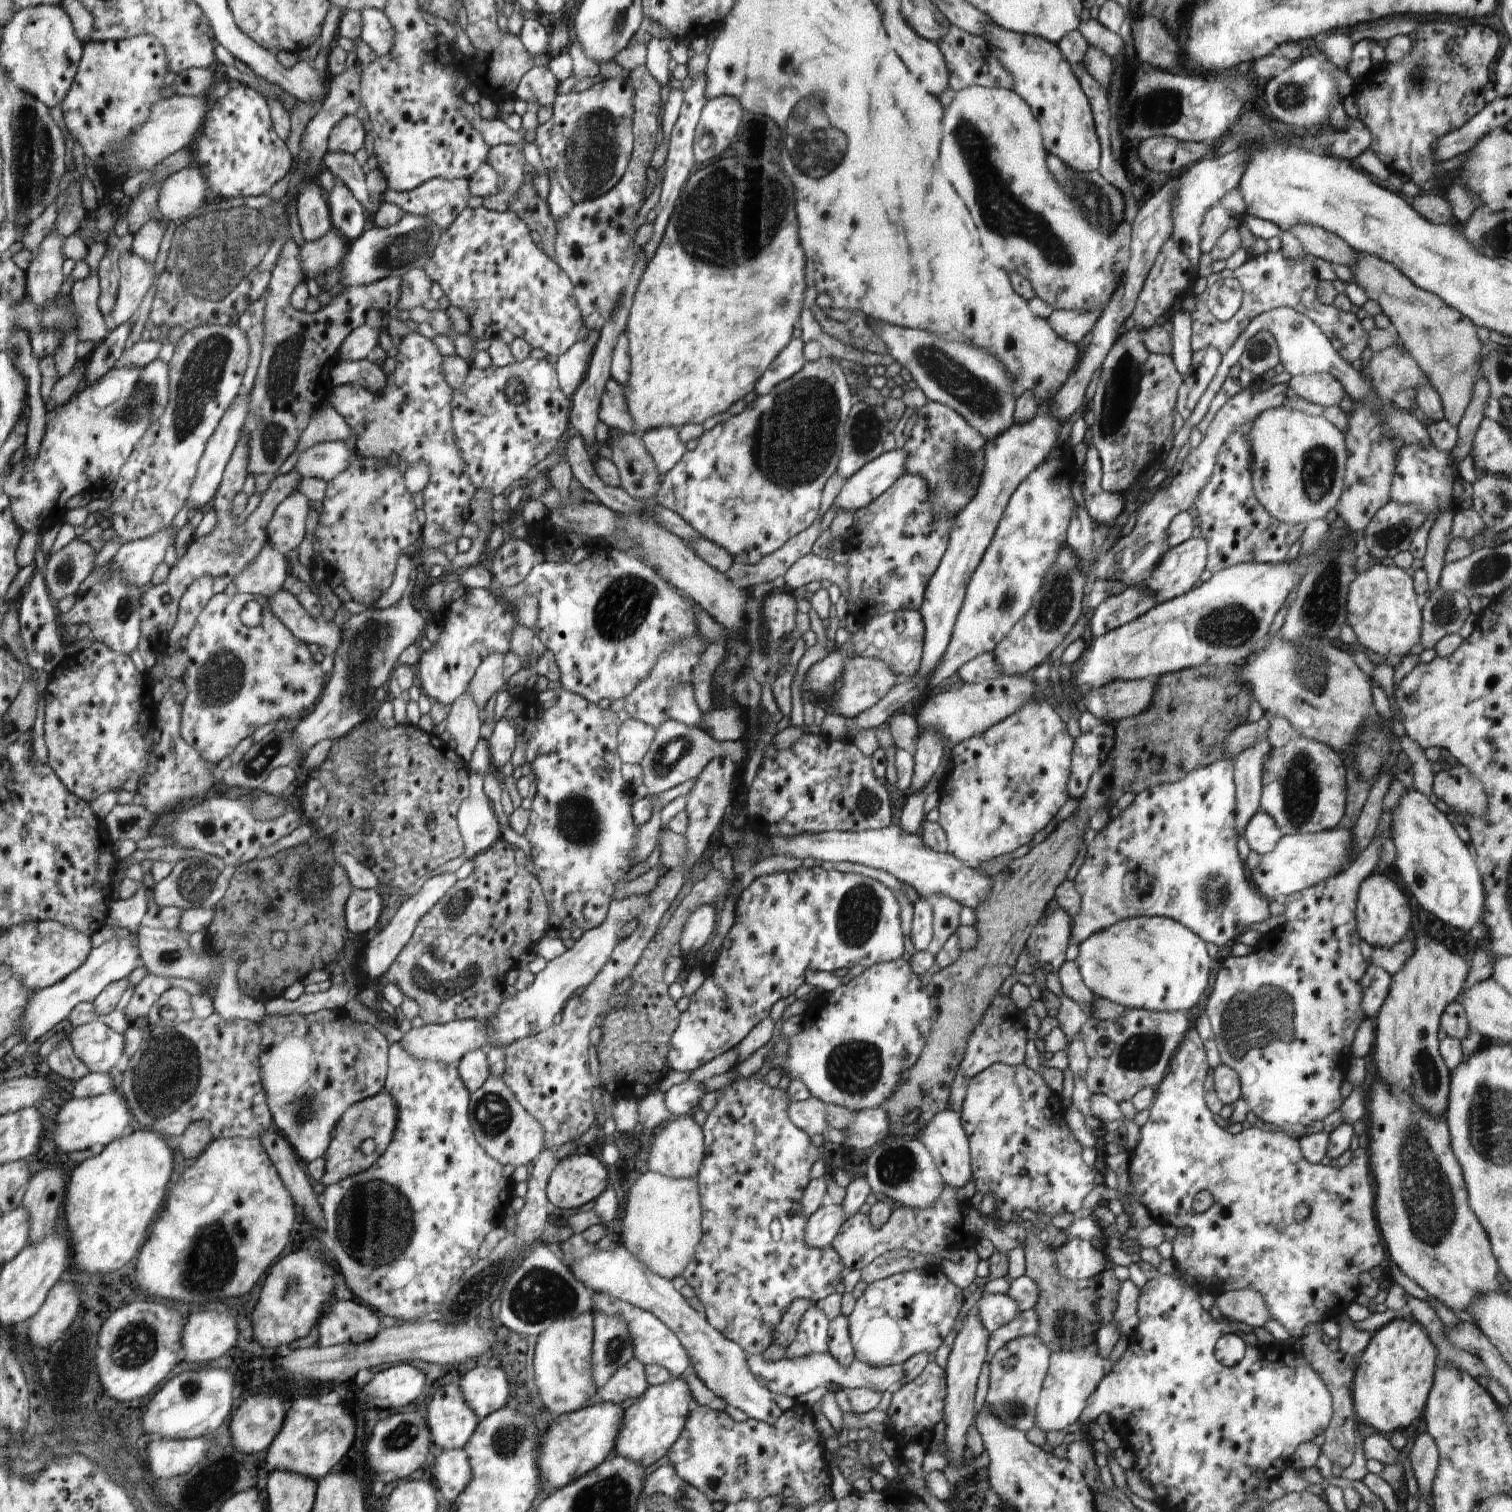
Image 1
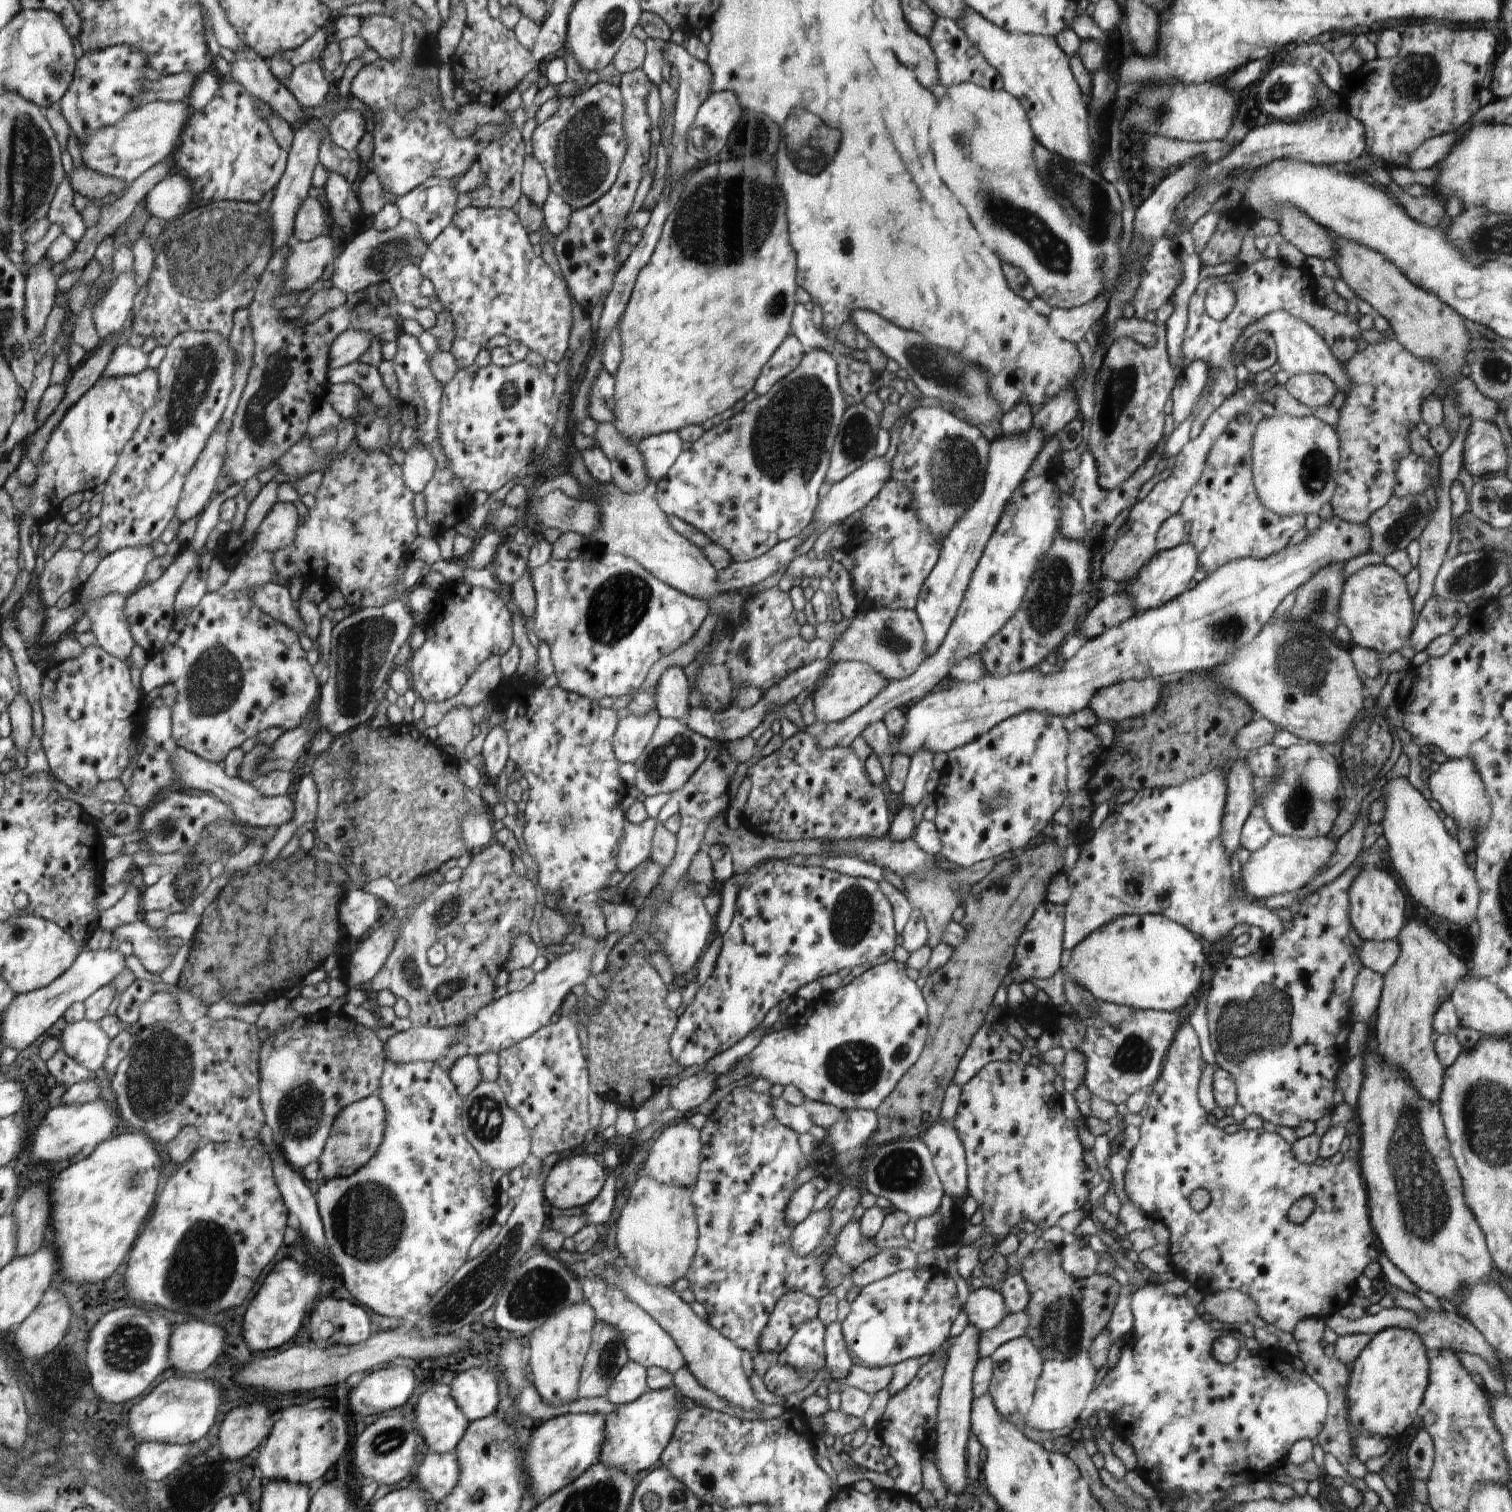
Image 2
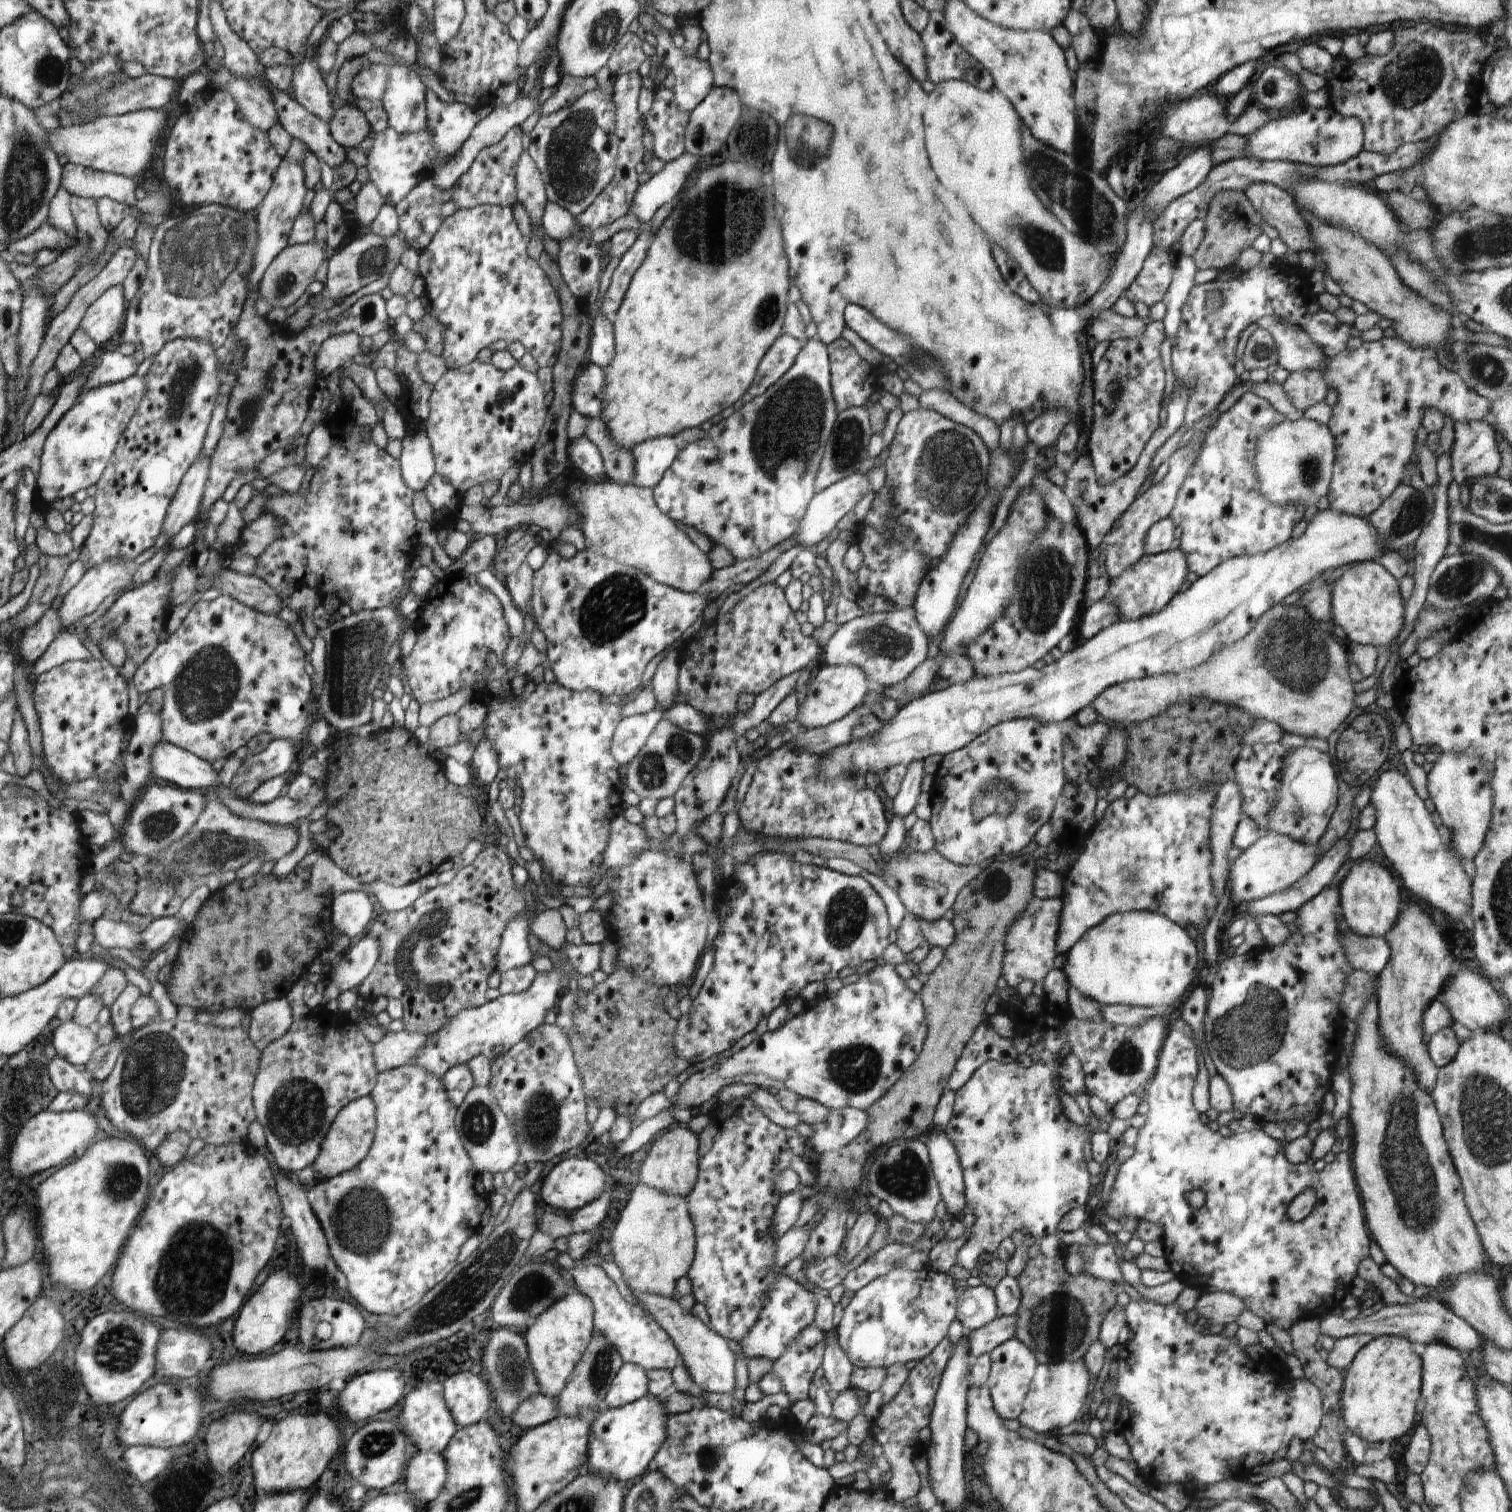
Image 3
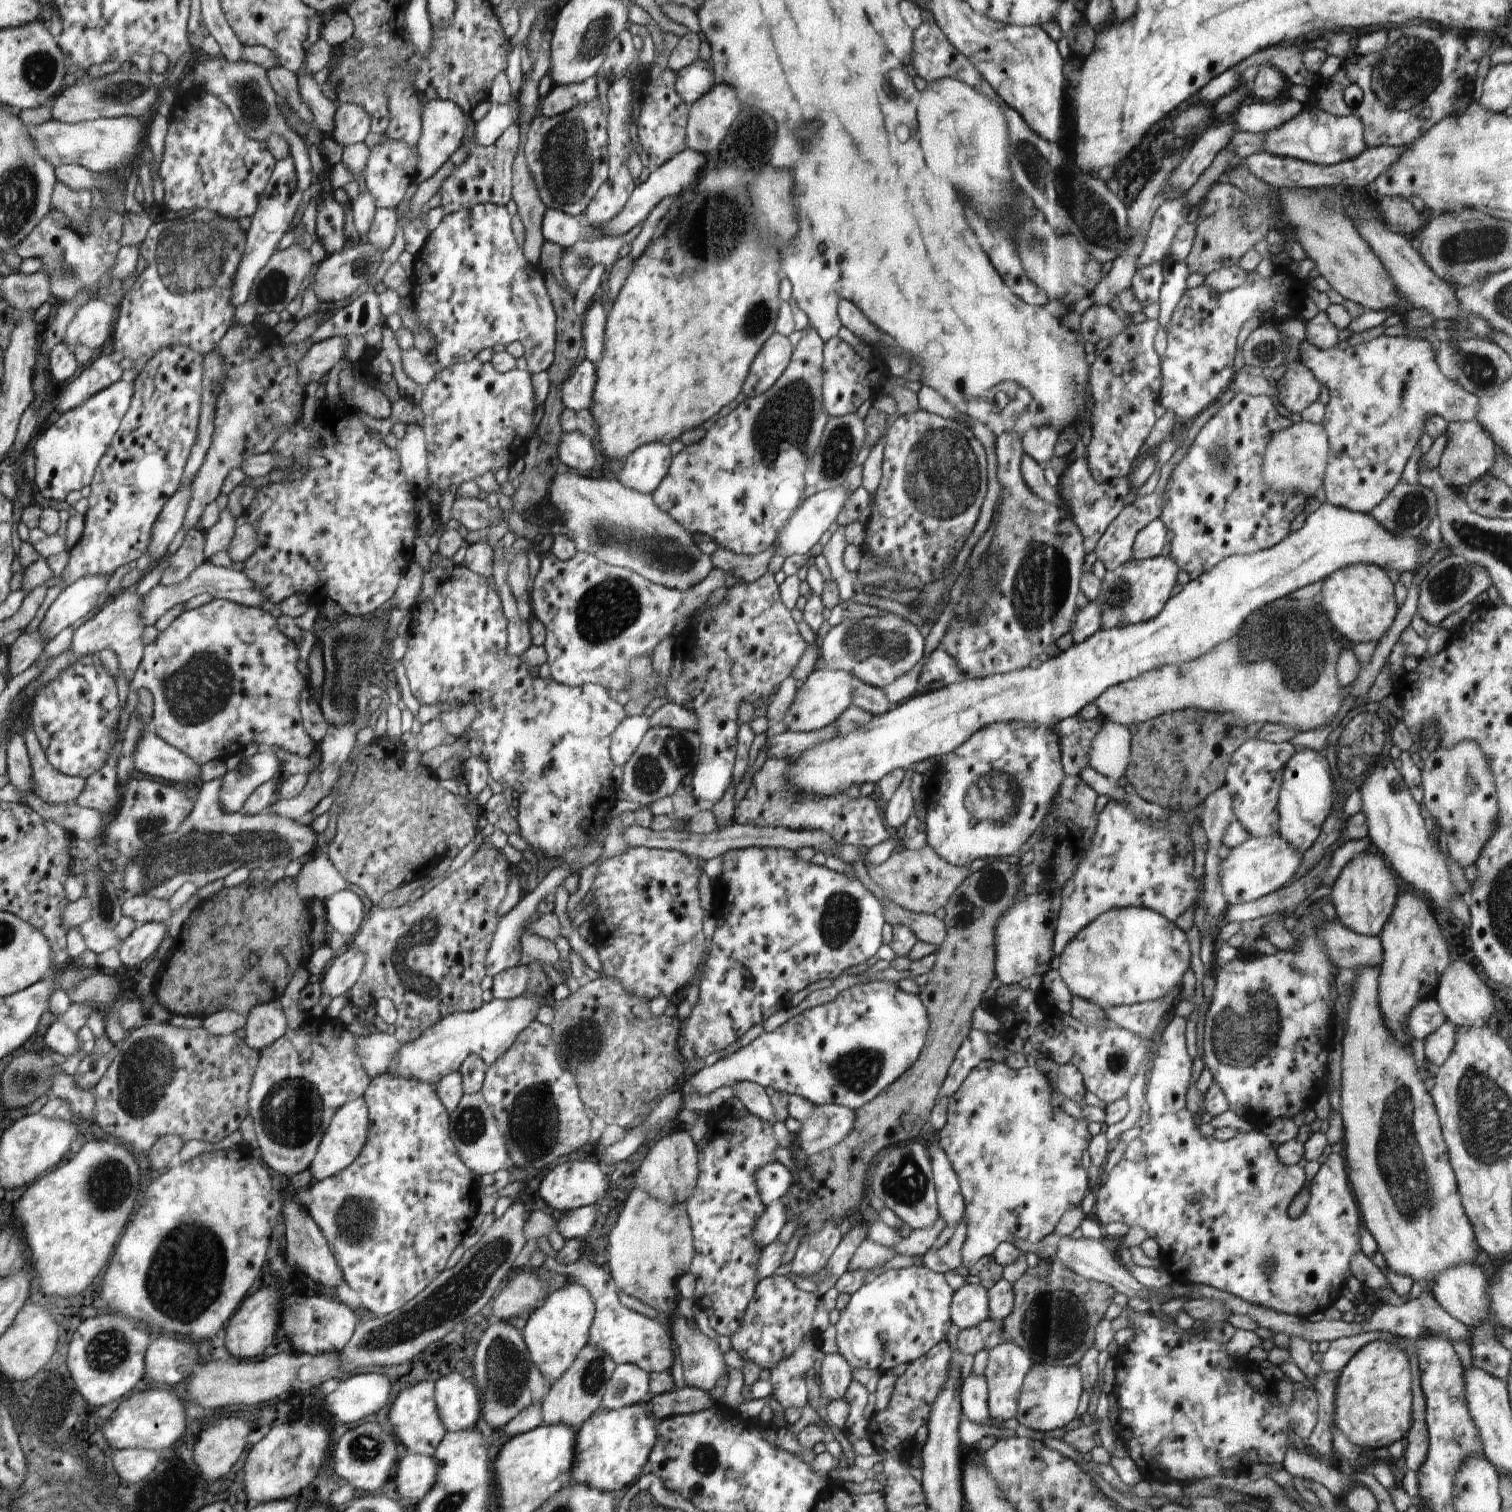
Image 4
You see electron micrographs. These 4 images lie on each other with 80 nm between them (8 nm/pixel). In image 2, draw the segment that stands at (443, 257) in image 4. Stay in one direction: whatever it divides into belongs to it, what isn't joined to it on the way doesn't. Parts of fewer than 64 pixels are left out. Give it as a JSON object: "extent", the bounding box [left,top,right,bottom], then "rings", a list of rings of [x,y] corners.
{"extent":[418,205,574,369],"rings":[[[469,205],[455,212],[451,223],[427,246],[421,256],[418,268],[423,278],[428,278],[434,284],[435,295],[442,303],[443,310],[450,313],[454,323],[455,336],[449,352],[453,354],[460,369],[470,367],[476,354],[496,334],[504,334],[510,341],[524,343],[530,352],[537,352],[546,361],[552,360],[559,364],[565,358],[573,323],[574,300],[563,277],[556,276],[542,257],[534,254],[533,247],[528,233],[512,209]]]}

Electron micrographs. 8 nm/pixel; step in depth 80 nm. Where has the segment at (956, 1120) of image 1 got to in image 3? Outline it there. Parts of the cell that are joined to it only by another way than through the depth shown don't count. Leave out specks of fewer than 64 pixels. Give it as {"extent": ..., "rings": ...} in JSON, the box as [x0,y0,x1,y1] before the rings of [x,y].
{"extent":[926,1132,966,1218],"rings":[[[932,1132],[926,1143],[932,1172],[939,1186],[941,1201],[946,1205],[947,1214],[957,1218],[966,1208],[963,1170],[960,1168],[958,1153],[952,1141],[944,1132]]]}

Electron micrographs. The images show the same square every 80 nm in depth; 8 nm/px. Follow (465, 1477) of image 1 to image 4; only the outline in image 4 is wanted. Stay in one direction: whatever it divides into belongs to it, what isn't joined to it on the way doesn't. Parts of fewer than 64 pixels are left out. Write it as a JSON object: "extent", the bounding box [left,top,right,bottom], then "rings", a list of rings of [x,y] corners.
{"extent":[394,1453,439,1500],"rings":[[[406,1453],[399,1458],[394,1486],[404,1500],[422,1500],[438,1479],[439,1466],[434,1456]]]}

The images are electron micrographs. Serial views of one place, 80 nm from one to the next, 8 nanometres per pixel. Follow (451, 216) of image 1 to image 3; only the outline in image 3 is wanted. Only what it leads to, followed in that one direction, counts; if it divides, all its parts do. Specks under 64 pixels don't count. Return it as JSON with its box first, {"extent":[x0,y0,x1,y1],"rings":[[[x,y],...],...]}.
{"extent":[395,179,444,254],"rings":[[[424,179],[395,207],[399,216],[399,230],[405,234],[409,248],[419,254],[431,243],[438,228],[444,224],[440,214],[440,196],[444,190],[438,189],[435,180]]]}

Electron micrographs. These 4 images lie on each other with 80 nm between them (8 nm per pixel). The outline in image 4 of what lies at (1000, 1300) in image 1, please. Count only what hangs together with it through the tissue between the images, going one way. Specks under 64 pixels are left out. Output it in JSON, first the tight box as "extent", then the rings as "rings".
{"extent":[949,1283,990,1330],"rings":[[[964,1283],[953,1292],[949,1308],[951,1323],[960,1330],[969,1329],[990,1318],[989,1296],[980,1284]]]}

